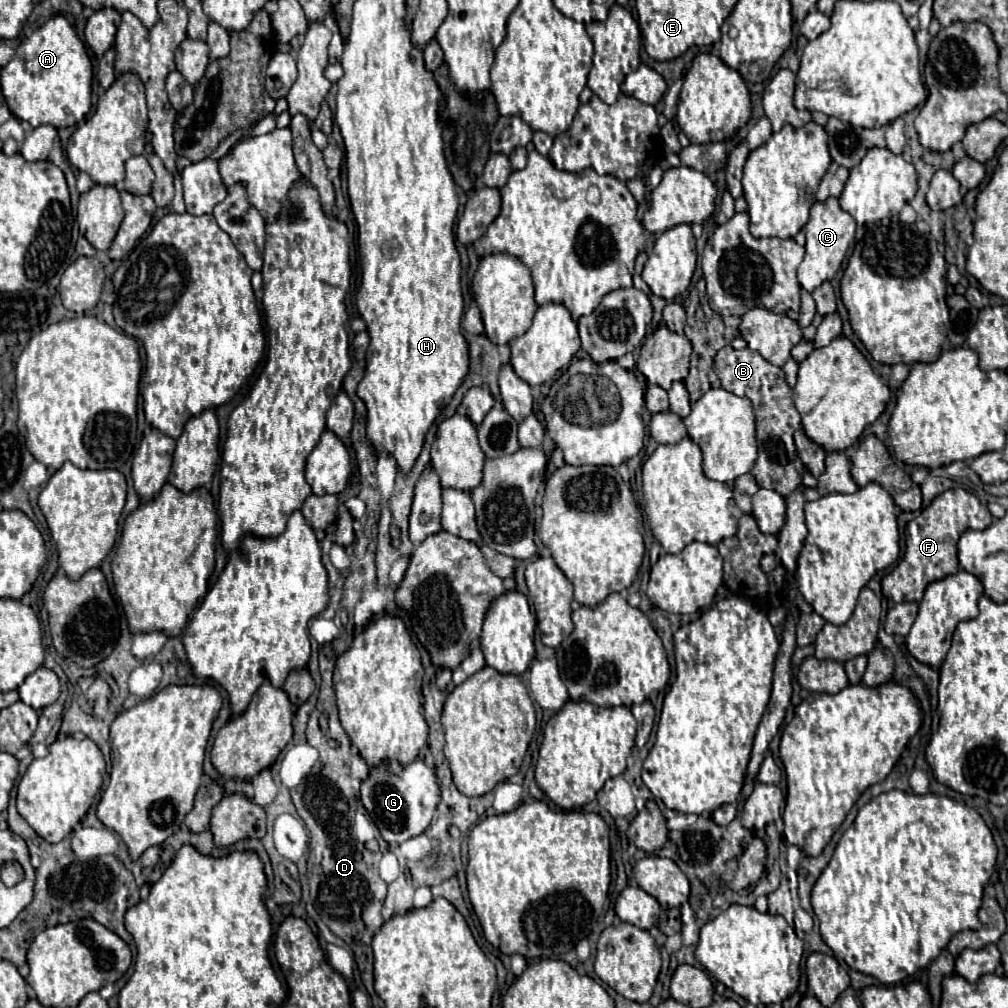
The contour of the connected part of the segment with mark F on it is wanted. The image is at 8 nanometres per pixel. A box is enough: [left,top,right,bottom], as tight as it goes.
[882,489,992,603]

